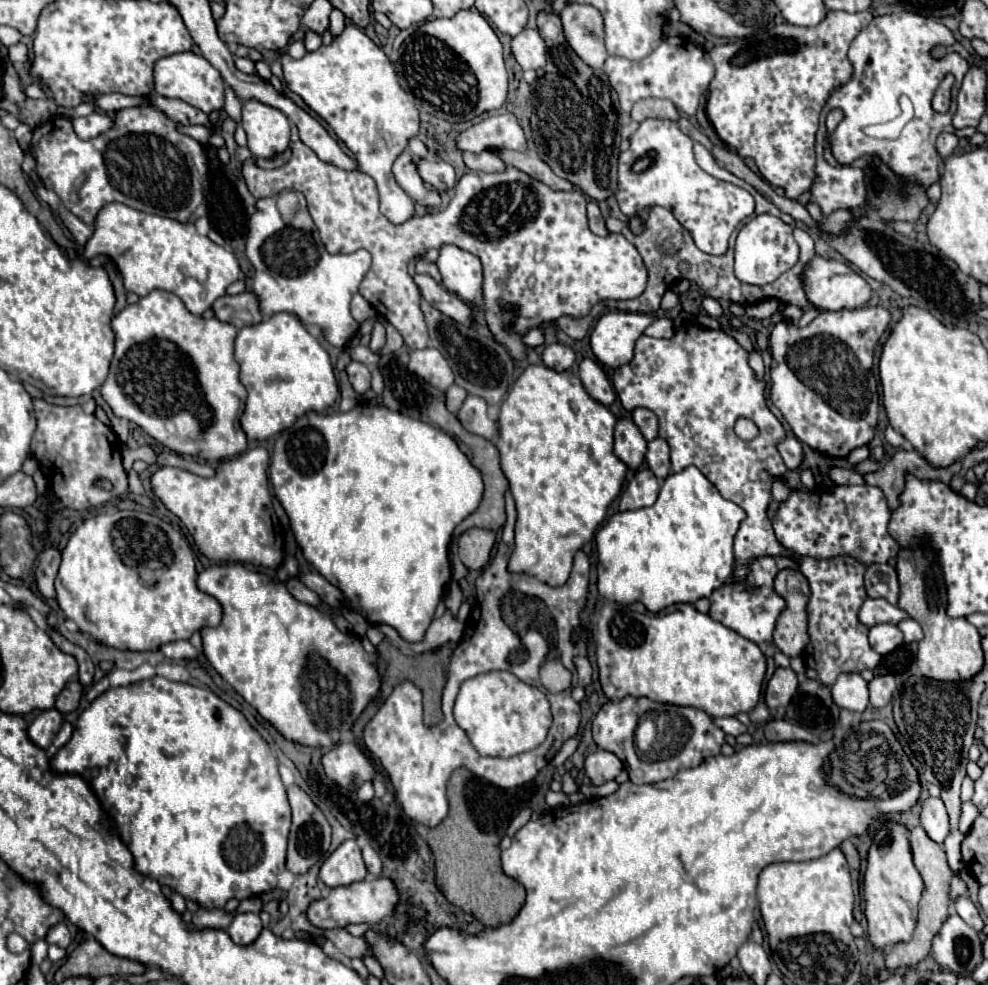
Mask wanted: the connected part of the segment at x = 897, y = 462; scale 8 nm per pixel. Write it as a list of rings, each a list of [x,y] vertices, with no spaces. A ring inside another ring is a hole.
[[[899,450],[879,470],[863,474],[863,478],[865,478],[867,484],[879,486],[885,492],[885,496],[889,500],[889,506],[893,510],[893,508],[897,508],[897,496],[901,494],[901,490],[905,486],[903,476],[905,476],[907,470],[913,472],[915,476],[931,478],[931,480],[945,480],[945,484],[949,484],[951,476],[957,474],[959,468],[961,468],[961,460],[953,462],[951,466],[945,466],[945,468],[935,468],[919,452],[915,452],[915,450],[913,452]]]

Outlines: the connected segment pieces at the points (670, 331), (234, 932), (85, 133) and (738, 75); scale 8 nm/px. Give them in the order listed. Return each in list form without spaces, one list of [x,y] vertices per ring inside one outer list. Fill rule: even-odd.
[[[659,318],[655,320],[647,330],[645,330],[647,336],[653,336],[653,338],[671,338],[675,334],[675,326],[673,326],[673,320],[671,318]]]
[[[243,912],[243,914],[233,916],[233,922],[229,924],[227,932],[229,932],[229,936],[233,938],[235,944],[245,946],[245,944],[251,944],[259,936],[261,928],[263,928],[263,924],[261,924],[259,914]]]
[[[93,112],[91,116],[85,118],[75,118],[73,120],[73,128],[77,132],[77,136],[81,136],[83,140],[89,140],[93,136],[99,136],[103,132],[107,132],[113,126],[113,118],[105,112]]]
[[[829,10],[827,16],[823,18],[823,22],[819,22],[817,26],[809,26],[809,28],[801,28],[801,26],[793,26],[793,24],[777,24],[773,28],[769,28],[767,32],[763,34],[757,34],[757,36],[749,36],[749,38],[743,38],[743,40],[737,40],[737,42],[731,42],[731,44],[721,44],[721,46],[715,46],[709,54],[711,54],[711,60],[715,64],[715,78],[711,80],[711,86],[709,86],[709,98],[707,98],[707,118],[709,122],[713,124],[713,128],[717,130],[719,138],[729,144],[731,148],[737,150],[739,156],[747,156],[747,158],[753,158],[761,176],[771,184],[771,186],[777,186],[777,188],[783,188],[785,194],[789,198],[799,198],[803,192],[809,190],[811,182],[813,182],[813,176],[815,176],[815,132],[817,132],[817,126],[819,126],[819,114],[821,114],[821,108],[825,106],[829,94],[833,88],[845,84],[849,78],[851,78],[851,64],[847,60],[847,50],[849,50],[849,44],[853,42],[853,38],[859,34],[859,30],[863,26],[867,26],[869,22],[873,20],[873,14],[871,10],[865,10],[865,12],[839,12],[839,10]]]

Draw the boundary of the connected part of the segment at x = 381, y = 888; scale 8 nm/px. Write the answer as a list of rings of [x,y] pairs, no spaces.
[[[383,876],[377,880],[361,880],[353,882],[349,886],[337,886],[329,892],[329,896],[313,900],[307,908],[307,918],[317,928],[345,928],[347,924],[379,924],[385,916],[393,914],[393,904],[397,902],[397,890],[393,888],[391,880],[385,880]]]

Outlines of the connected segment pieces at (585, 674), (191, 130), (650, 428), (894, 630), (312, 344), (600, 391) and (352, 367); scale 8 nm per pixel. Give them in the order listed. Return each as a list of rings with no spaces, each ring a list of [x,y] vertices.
[[[577,658],[575,660],[575,666],[577,666],[577,672],[579,672],[579,686],[585,688],[589,682],[591,682],[591,664],[587,658]]]
[[[177,124],[177,130],[183,132],[183,134],[187,134],[187,136],[191,136],[191,138],[195,138],[195,140],[201,142],[203,146],[207,144],[207,140],[209,140],[209,136],[211,136],[205,126],[183,126],[183,124]]]
[[[637,408],[631,412],[631,418],[633,422],[641,428],[641,434],[645,436],[645,440],[653,440],[657,438],[657,430],[659,430],[659,420],[657,416],[647,410],[647,408]]]
[[[877,624],[869,628],[869,644],[879,654],[889,654],[903,644],[901,630],[893,624]]]
[[[279,312],[261,324],[241,328],[235,340],[235,360],[241,366],[239,380],[247,388],[247,402],[241,416],[241,428],[247,438],[267,440],[281,432],[281,428],[289,428],[307,410],[323,412],[331,408],[339,396],[327,350],[307,332],[295,314]]]
[[[585,358],[579,364],[579,378],[581,378],[585,390],[589,392],[589,396],[593,396],[597,402],[601,402],[605,406],[613,404],[615,390],[611,388],[611,382],[609,382],[607,374],[603,372],[603,368],[595,360]]]
[[[351,362],[347,366],[347,374],[349,374],[349,382],[353,384],[357,394],[365,394],[367,390],[371,390],[371,372],[365,364]]]

